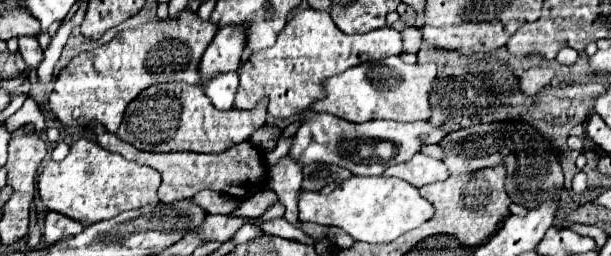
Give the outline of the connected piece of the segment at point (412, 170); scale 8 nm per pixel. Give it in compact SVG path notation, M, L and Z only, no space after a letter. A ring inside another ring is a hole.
M419 154L419 156L413 156L409 162L405 164L397 164L397 166L391 166L383 172L385 176L395 176L395 178L401 178L405 182L409 182L411 186L415 188L421 188L425 184L431 184L431 182L439 182L439 180L445 180L449 176L447 172L447 166L441 162L441 160L433 160L425 154Z

